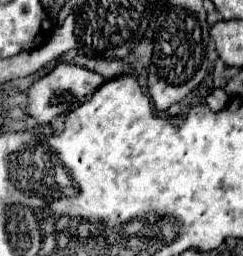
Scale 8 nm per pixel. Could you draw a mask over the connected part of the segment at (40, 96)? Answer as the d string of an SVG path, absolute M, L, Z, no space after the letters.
M60 63L48 75L40 77L38 81L34 81L30 85L28 101L26 101L26 115L34 117L40 125L50 123L54 117L58 117L66 111L72 111L76 107L76 99L92 95L102 83L104 83L104 77L94 71L82 69L82 67L70 65L70 63Z

